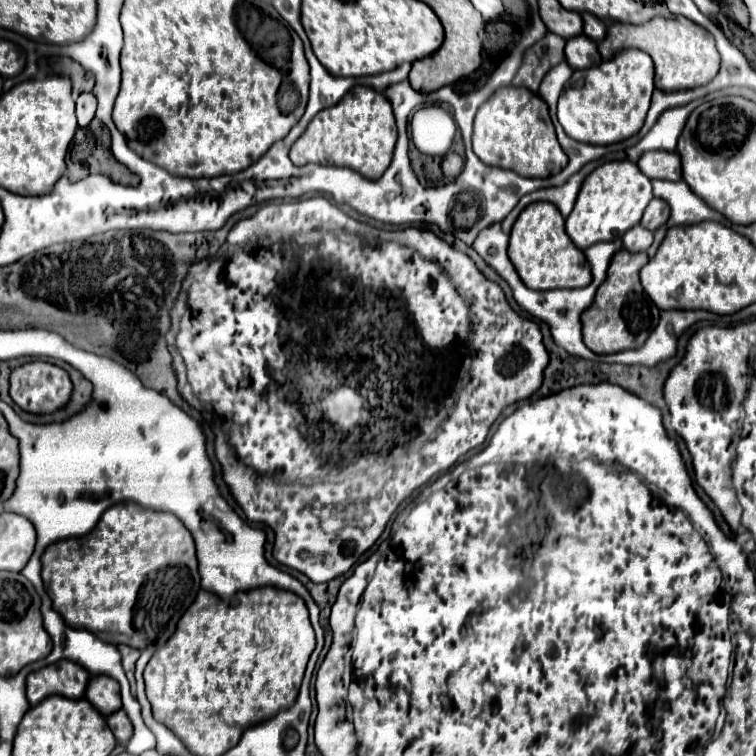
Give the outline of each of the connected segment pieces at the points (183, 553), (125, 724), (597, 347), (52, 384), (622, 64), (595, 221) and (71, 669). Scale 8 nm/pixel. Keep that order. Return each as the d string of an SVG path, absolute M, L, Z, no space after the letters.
M116 503L104 511L98 525L88 535L46 547L42 555L42 579L52 607L62 615L66 625L86 629L106 643L124 643L140 651L148 645L164 645L170 639L200 589L198 561L190 531L178 517L142 509L136 503Z
M124 709L112 713L110 717L106 717L106 721L108 721L108 725L110 725L116 741L120 745L126 745L130 741L130 737L132 737L132 723L130 723L128 715L124 713Z
M626 249L618 251L612 257L606 281L598 287L594 303L582 313L582 335L590 351L598 355L608 355L626 349L638 349L644 345L648 335L658 325L660 309L644 293L638 277L640 269L646 263L648 263L646 253L630 253Z
M32 361L32 363L20 365L10 375L10 397L22 411L28 411L28 413L40 415L40 413L54 413L62 409L70 401L72 389L74 385L70 381L70 375L64 369L46 361Z
M626 49L594 69L574 71L558 101L558 121L574 141L592 145L620 143L642 129L652 91L654 63L650 55Z
M608 161L594 169L582 183L576 205L566 219L566 233L582 251L600 241L614 241L640 223L642 213L652 199L652 183L636 163Z
M60 659L40 671L34 671L26 679L26 693L30 705L38 705L50 695L64 695L70 699L82 699L86 693L90 673L82 665Z

